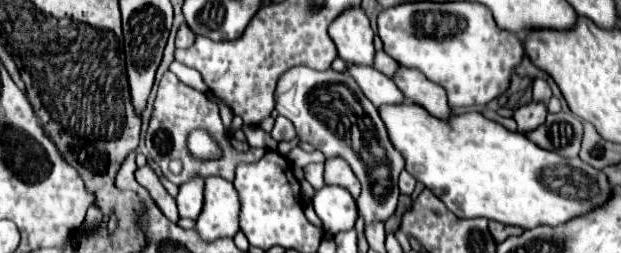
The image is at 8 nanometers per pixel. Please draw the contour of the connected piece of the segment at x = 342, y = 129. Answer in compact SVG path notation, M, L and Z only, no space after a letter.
M306 66L292 68L278 82L276 110L278 114L290 118L302 142L310 142L316 150L324 152L326 158L340 156L350 164L362 184L358 210L366 224L374 220L384 222L394 214L400 196L398 178L404 168L404 158L390 142L378 110L362 94L360 86L348 72L318 72Z

